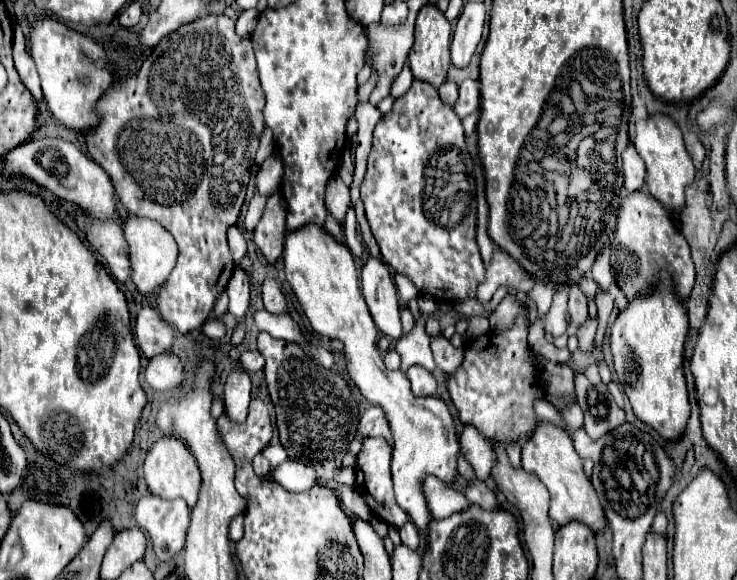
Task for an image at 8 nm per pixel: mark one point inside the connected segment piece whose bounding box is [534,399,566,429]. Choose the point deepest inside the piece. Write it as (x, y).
(544, 410)

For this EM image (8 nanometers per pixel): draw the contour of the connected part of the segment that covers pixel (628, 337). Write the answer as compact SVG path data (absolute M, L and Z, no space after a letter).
M660 283L652 297L638 297L618 315L612 325L610 347L614 355L614 369L620 377L634 415L650 425L664 439L678 439L686 431L690 417L690 403L684 379L684 341L688 333L688 315L682 303L672 297L672 285Z

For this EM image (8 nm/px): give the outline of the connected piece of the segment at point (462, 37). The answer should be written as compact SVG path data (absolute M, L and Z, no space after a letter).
M468 1L456 21L456 29L452 35L450 55L454 67L464 69L470 63L476 45L482 39L482 31L484 31L484 5Z

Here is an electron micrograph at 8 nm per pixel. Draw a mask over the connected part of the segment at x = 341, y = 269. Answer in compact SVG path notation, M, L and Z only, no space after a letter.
M318 225L296 229L296 233L286 235L284 273L312 329L322 337L334 337L344 343L342 355L352 381L368 403L384 409L394 437L392 479L396 501L412 517L422 535L422 547L428 549L428 523L432 521L432 515L422 489L424 479L428 475L434 475L446 487L452 487L458 475L460 443L446 403L436 395L416 397L410 389L406 373L402 373L400 369L386 369L378 349L378 329L362 299L358 269L346 245L336 243Z

